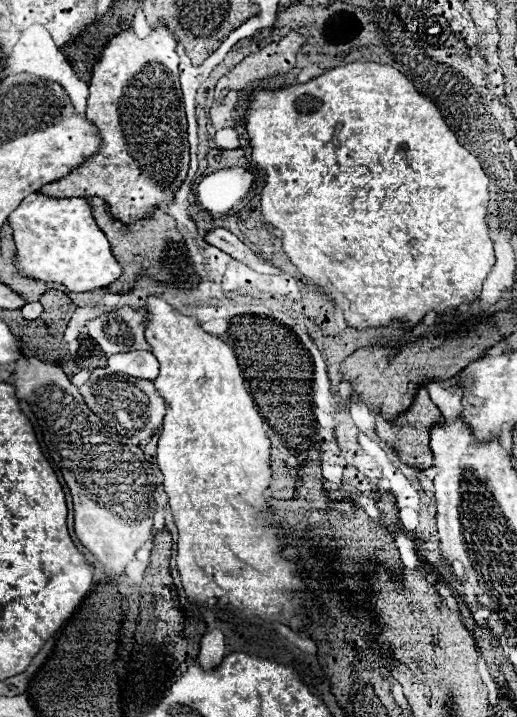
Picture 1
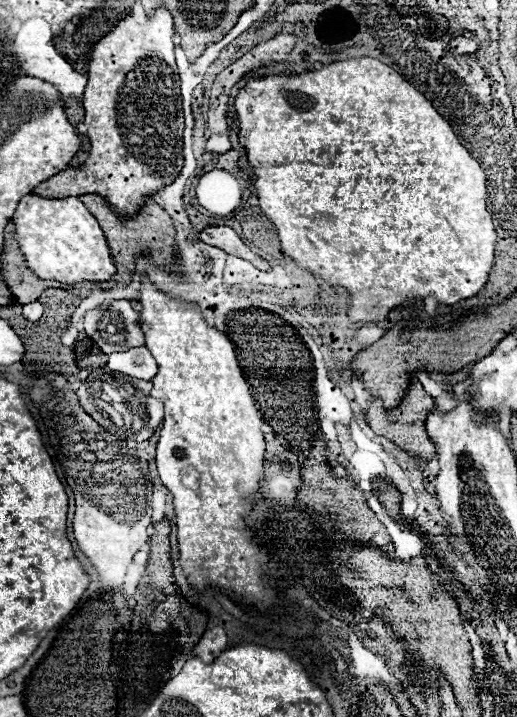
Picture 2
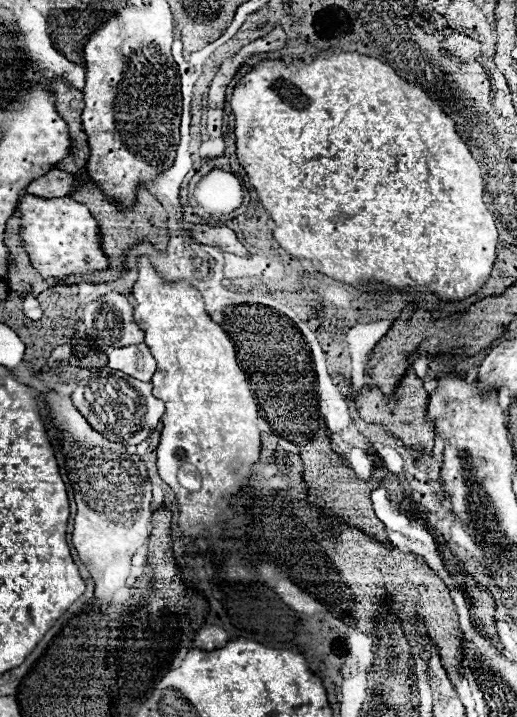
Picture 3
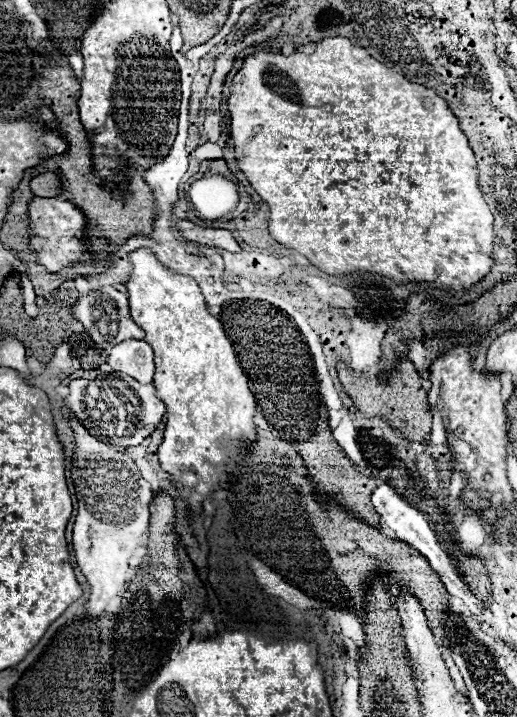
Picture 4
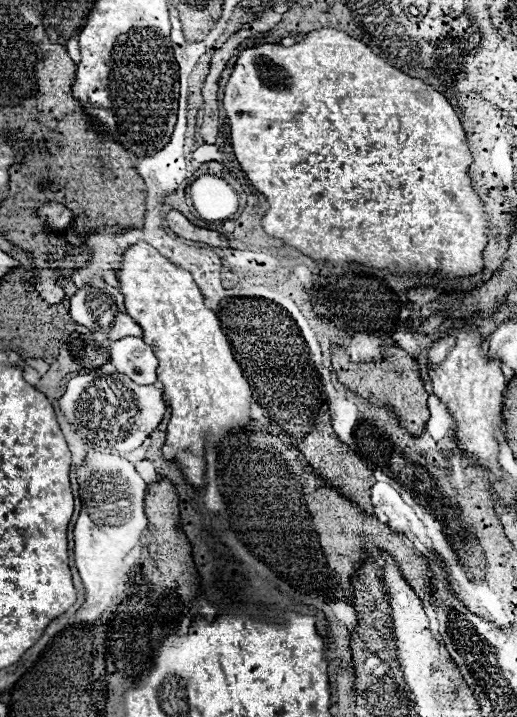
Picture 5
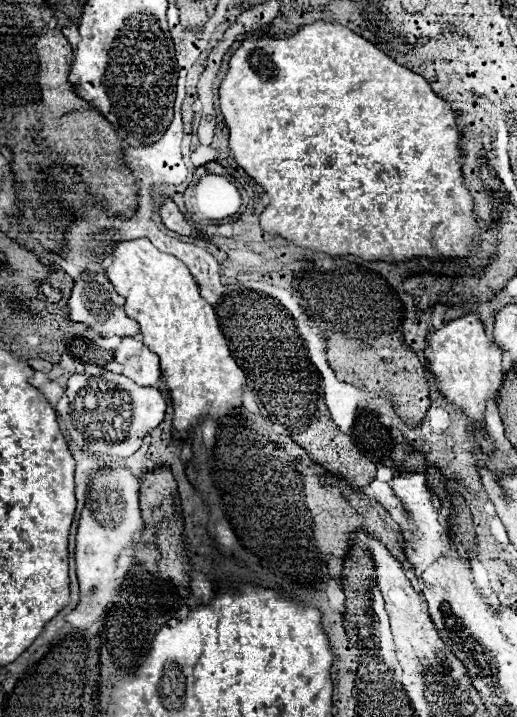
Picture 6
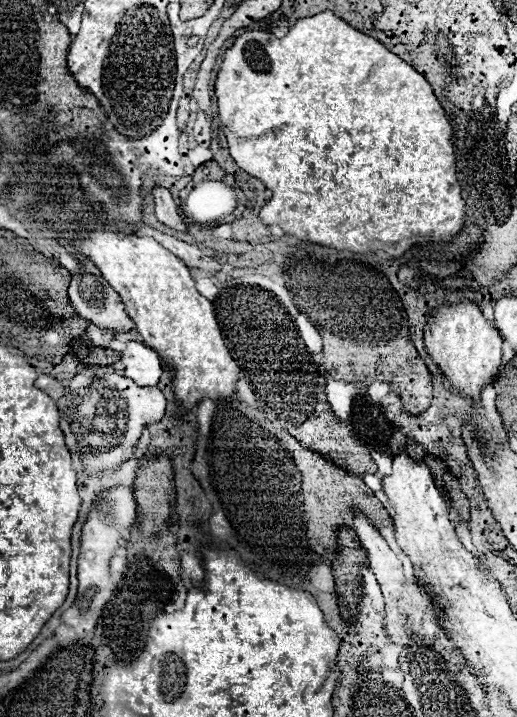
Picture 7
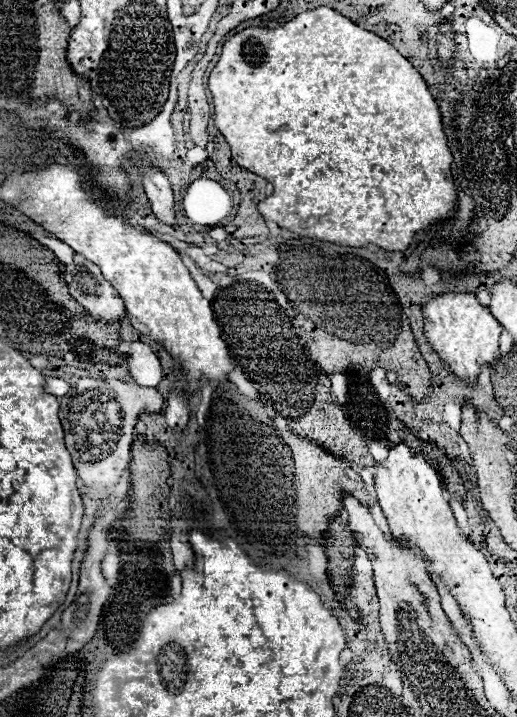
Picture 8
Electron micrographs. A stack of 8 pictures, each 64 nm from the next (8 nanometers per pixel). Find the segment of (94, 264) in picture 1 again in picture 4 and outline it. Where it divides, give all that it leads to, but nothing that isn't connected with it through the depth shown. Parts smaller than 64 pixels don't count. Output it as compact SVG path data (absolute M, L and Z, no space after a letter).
M34 198L28 206L28 212L30 212L30 224L32 224L30 248L36 252L38 262L48 272L58 272L62 266L90 260L88 248L82 242L86 220L84 220L84 214L74 204L60 198Z

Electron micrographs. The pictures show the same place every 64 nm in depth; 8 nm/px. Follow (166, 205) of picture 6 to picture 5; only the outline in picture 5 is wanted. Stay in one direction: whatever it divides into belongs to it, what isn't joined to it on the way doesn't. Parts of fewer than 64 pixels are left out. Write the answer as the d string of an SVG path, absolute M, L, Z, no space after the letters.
M168 210L166 212L166 222L168 222L168 228L172 232L176 232L178 236L182 238L188 238L188 240L196 240L196 242L204 242L204 244L210 244L210 246L228 246L226 238L214 230L206 230L206 228L198 228L194 224L190 224L182 212L178 210Z

